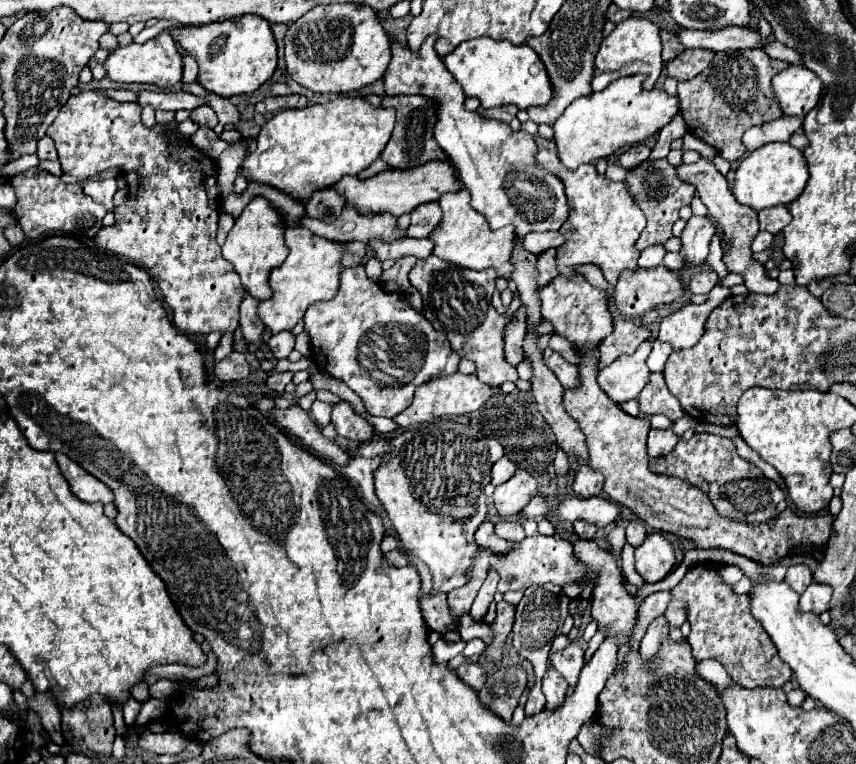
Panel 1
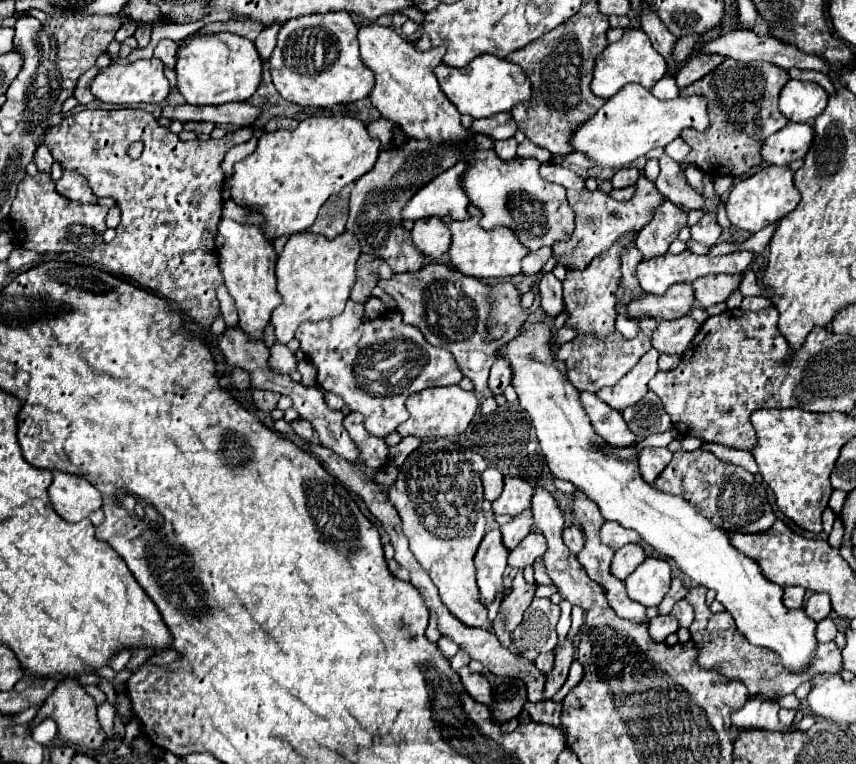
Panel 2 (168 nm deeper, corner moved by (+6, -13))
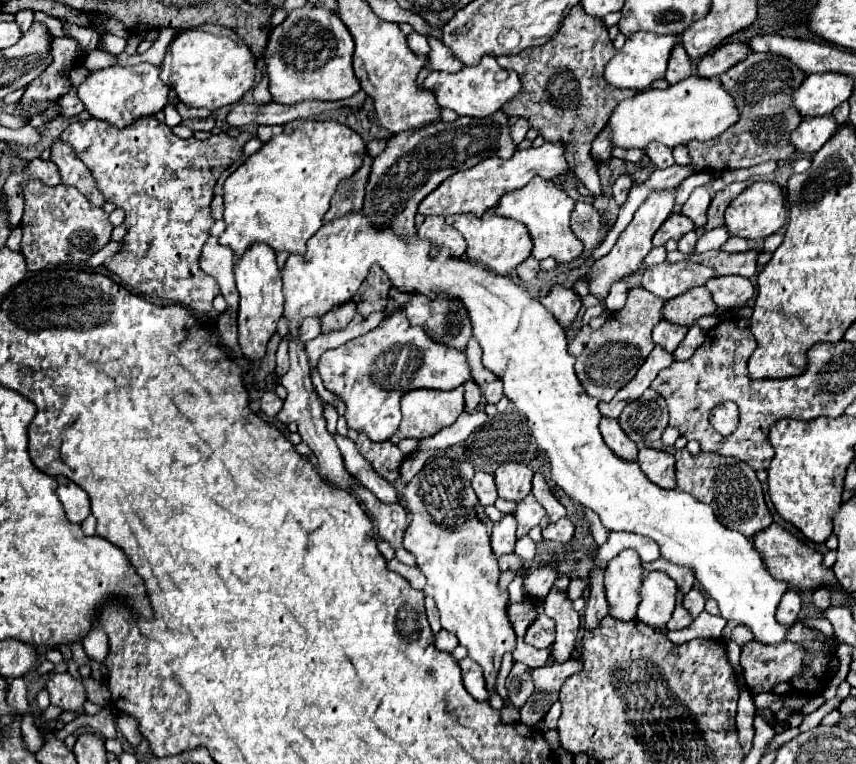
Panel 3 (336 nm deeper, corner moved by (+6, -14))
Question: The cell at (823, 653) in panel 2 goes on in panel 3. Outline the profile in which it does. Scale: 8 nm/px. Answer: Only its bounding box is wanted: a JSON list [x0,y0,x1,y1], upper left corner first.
[742,640,808,692]

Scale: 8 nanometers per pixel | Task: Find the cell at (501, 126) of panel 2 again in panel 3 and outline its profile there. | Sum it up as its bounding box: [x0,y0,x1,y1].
[510,118,528,144]

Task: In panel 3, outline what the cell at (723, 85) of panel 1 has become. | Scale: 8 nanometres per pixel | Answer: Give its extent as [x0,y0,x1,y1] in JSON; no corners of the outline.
[591,54,806,259]

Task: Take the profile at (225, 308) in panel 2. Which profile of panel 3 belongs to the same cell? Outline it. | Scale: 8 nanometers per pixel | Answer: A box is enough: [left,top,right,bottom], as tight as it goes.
[202,236,238,308]

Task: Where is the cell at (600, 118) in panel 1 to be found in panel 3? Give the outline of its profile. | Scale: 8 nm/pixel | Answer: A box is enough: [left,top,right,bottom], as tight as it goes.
[606,76,738,150]

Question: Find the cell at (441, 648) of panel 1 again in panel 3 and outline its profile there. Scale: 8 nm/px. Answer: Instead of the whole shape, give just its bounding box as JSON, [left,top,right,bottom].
[436,630,458,652]

